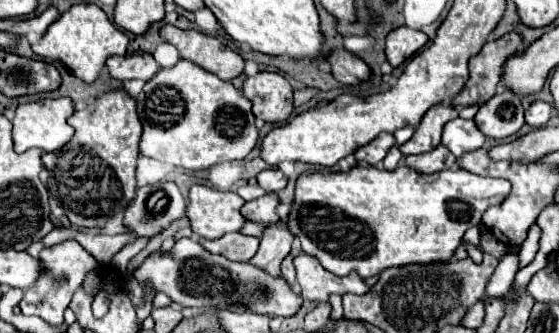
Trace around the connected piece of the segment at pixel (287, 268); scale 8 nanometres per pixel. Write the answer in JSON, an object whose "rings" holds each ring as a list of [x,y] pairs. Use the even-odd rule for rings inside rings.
{"rings":[[[287,255],[287,259],[285,259],[285,261],[282,261],[281,273],[283,273],[283,275],[281,275],[283,279],[291,281],[289,285],[291,285],[293,289],[299,289],[299,287],[297,287],[297,281],[295,281],[295,279],[293,279],[293,275],[291,275],[291,273],[295,273],[295,267],[293,267],[293,257],[291,257],[291,255]],[[293,281],[295,281],[295,283],[293,283]]]}

